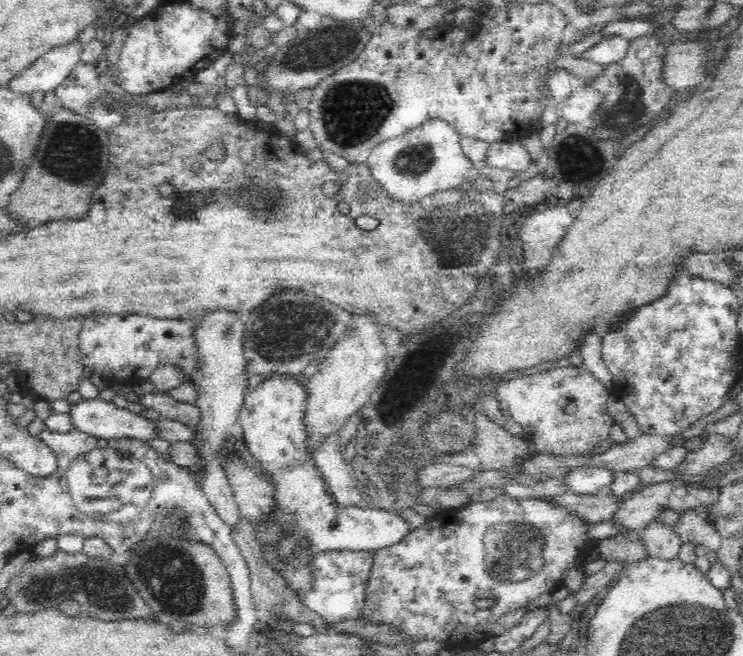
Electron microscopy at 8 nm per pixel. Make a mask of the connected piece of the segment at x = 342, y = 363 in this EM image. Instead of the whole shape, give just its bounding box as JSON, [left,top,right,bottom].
[303,315,389,458]

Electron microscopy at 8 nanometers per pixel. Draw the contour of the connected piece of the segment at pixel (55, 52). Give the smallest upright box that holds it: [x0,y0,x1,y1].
[6,41,84,93]

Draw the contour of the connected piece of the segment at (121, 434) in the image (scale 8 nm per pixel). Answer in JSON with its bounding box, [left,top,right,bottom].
[70,398,160,442]

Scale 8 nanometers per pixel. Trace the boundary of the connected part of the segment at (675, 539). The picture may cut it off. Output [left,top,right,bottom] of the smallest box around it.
[639,518,682,560]

